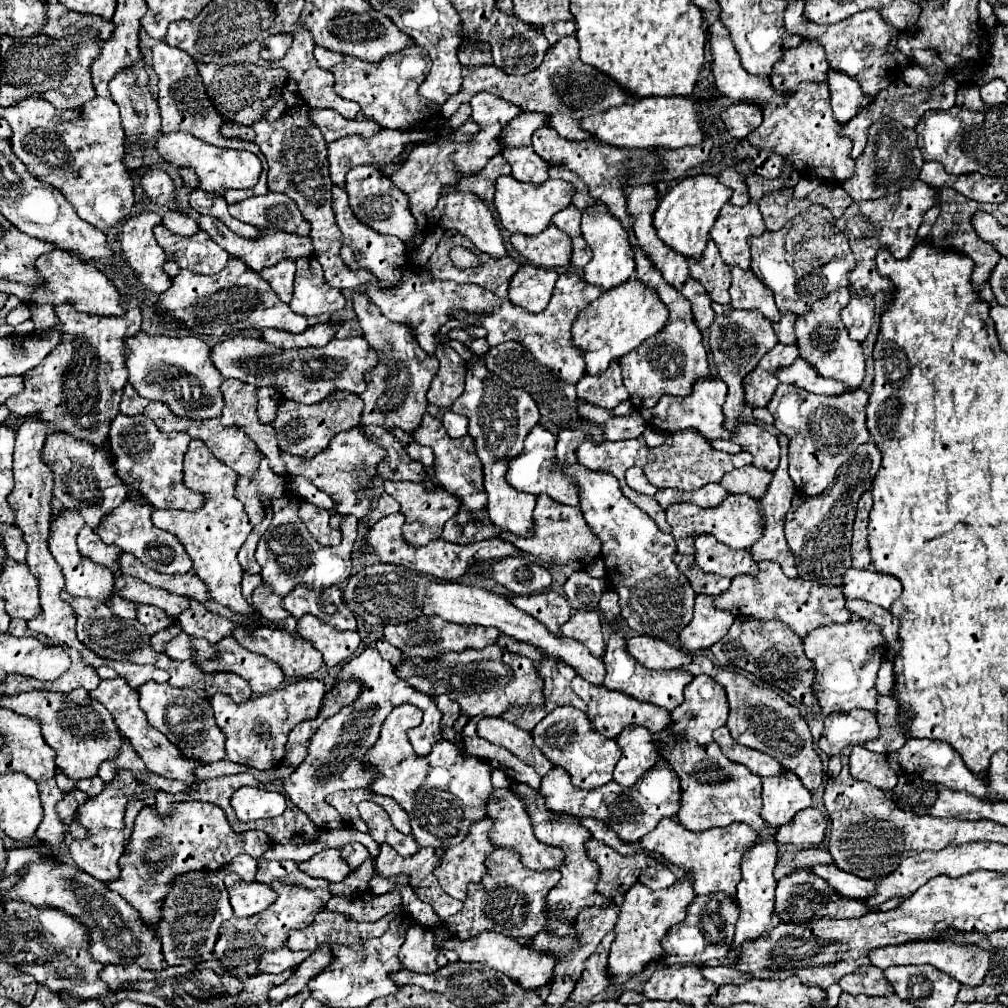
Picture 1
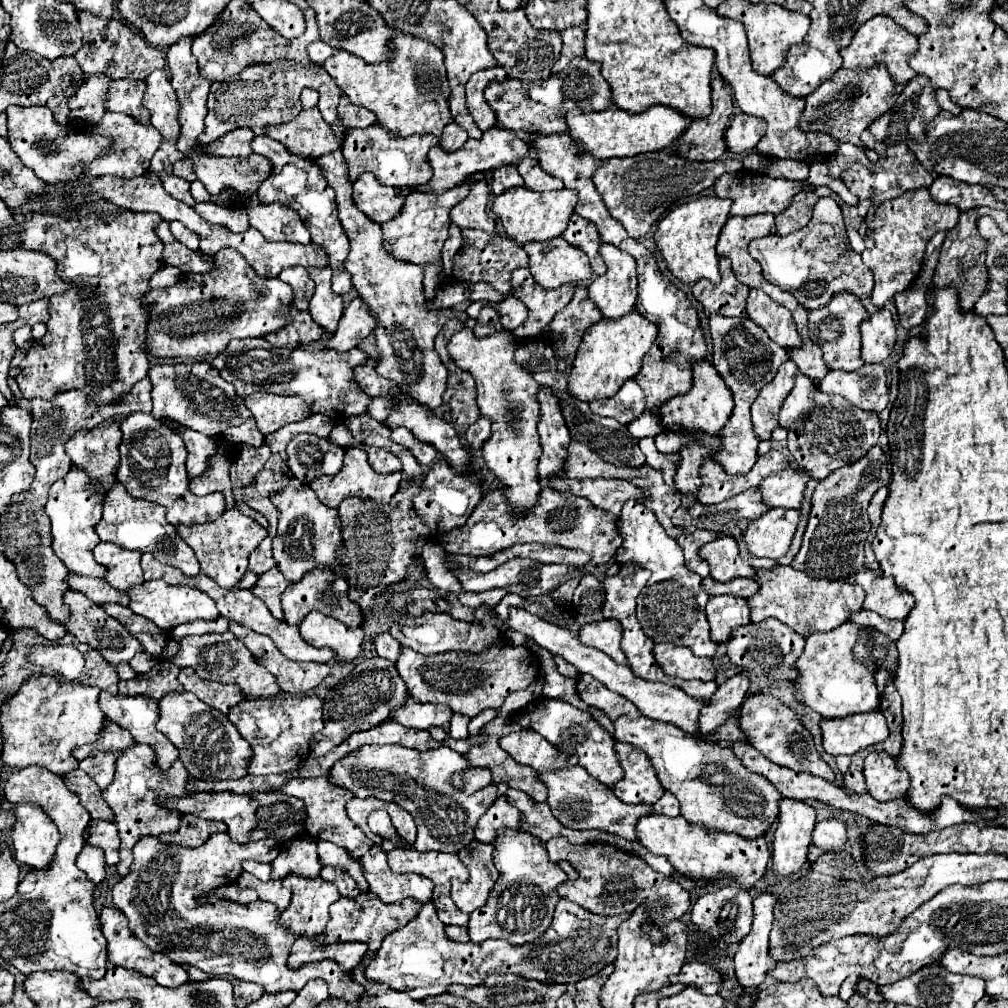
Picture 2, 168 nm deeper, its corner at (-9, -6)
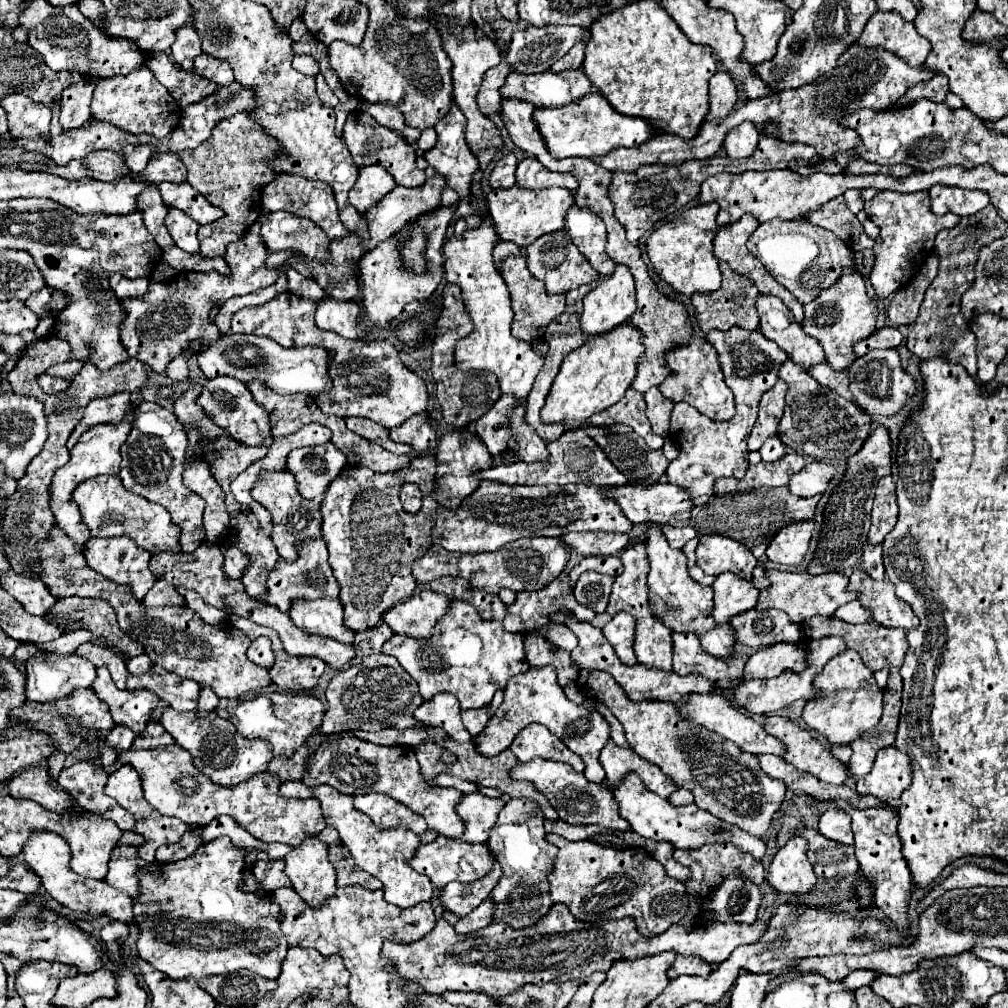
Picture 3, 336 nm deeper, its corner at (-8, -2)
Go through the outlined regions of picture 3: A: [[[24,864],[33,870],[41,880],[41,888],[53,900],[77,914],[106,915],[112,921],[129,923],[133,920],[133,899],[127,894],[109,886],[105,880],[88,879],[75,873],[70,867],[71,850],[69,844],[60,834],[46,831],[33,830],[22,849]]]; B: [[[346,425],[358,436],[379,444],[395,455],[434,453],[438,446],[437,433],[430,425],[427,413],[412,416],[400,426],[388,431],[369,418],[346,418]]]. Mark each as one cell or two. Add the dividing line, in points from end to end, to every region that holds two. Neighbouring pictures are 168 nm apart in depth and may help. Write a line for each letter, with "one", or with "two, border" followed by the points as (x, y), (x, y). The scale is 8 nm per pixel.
A: one
B: two, border (388, 431), (388, 434), (396, 442), (405, 443), (413, 453)

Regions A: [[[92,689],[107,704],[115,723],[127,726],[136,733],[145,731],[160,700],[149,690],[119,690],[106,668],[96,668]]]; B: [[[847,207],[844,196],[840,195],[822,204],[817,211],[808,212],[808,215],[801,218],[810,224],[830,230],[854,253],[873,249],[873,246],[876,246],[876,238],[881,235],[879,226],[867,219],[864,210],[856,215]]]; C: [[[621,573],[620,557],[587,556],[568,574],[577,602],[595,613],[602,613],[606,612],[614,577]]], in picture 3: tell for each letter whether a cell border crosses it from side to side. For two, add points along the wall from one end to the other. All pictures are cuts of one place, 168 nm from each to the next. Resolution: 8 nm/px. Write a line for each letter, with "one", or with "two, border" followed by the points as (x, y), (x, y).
A: one
B: two, border (857, 215), (863, 231), (874, 240)
C: two, border (613, 577), (596, 570), (588, 570), (576, 580), (574, 585)

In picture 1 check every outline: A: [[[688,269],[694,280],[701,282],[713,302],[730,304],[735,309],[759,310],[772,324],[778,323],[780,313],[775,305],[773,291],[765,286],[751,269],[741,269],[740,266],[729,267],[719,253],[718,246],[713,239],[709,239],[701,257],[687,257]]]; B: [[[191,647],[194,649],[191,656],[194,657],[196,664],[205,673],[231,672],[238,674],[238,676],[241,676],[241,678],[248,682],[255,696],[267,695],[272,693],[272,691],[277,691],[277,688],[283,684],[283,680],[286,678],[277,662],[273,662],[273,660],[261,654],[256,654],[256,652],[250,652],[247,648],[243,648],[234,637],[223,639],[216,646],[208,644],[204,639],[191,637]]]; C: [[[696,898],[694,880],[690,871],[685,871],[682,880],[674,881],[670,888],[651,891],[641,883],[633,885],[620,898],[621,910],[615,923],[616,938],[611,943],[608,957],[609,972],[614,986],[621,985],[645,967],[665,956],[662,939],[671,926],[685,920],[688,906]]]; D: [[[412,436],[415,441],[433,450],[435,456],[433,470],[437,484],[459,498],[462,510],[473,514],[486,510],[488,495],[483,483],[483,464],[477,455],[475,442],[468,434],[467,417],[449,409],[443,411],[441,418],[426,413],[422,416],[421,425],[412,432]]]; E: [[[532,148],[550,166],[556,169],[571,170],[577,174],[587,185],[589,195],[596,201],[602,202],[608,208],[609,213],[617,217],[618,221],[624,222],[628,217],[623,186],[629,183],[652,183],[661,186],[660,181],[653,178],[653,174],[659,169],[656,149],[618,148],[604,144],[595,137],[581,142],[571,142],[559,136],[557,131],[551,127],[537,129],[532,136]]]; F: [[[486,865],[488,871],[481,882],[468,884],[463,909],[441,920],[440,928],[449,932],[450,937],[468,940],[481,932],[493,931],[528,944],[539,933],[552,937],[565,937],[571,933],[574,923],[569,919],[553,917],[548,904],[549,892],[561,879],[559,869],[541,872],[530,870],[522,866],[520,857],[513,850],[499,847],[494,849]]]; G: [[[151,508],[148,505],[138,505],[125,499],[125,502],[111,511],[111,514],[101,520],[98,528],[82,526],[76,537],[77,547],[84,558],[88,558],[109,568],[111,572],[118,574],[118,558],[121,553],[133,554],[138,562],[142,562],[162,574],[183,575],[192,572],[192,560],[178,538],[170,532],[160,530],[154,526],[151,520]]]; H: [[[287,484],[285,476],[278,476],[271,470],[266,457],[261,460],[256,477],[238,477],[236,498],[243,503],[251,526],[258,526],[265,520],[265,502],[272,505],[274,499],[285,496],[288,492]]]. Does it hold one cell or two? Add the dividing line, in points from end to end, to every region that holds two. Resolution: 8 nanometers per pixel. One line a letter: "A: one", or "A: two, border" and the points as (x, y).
A: two, border (730, 267), (731, 280), (728, 287), (730, 303)
B: one
C: one
D: two, border (440, 418), (439, 421), (450, 437), (460, 437), (467, 433)
E: one
F: one
G: two, border (94, 528), (94, 532), (103, 542), (114, 544), (122, 552)
H: one

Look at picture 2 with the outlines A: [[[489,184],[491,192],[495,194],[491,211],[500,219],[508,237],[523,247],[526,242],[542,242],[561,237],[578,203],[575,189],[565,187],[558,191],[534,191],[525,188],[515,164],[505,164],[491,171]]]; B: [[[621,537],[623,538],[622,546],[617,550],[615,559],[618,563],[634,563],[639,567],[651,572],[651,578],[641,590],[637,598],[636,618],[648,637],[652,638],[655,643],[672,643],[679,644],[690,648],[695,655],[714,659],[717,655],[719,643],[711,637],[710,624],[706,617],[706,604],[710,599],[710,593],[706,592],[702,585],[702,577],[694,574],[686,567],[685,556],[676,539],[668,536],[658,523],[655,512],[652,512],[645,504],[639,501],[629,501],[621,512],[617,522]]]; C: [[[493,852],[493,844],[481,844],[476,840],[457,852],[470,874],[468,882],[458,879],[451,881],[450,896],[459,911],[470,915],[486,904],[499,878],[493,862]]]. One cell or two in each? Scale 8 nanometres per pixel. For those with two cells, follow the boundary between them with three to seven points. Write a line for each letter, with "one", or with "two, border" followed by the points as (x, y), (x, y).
A: two, border (523, 186), (509, 187), (495, 196)
B: one
C: one

